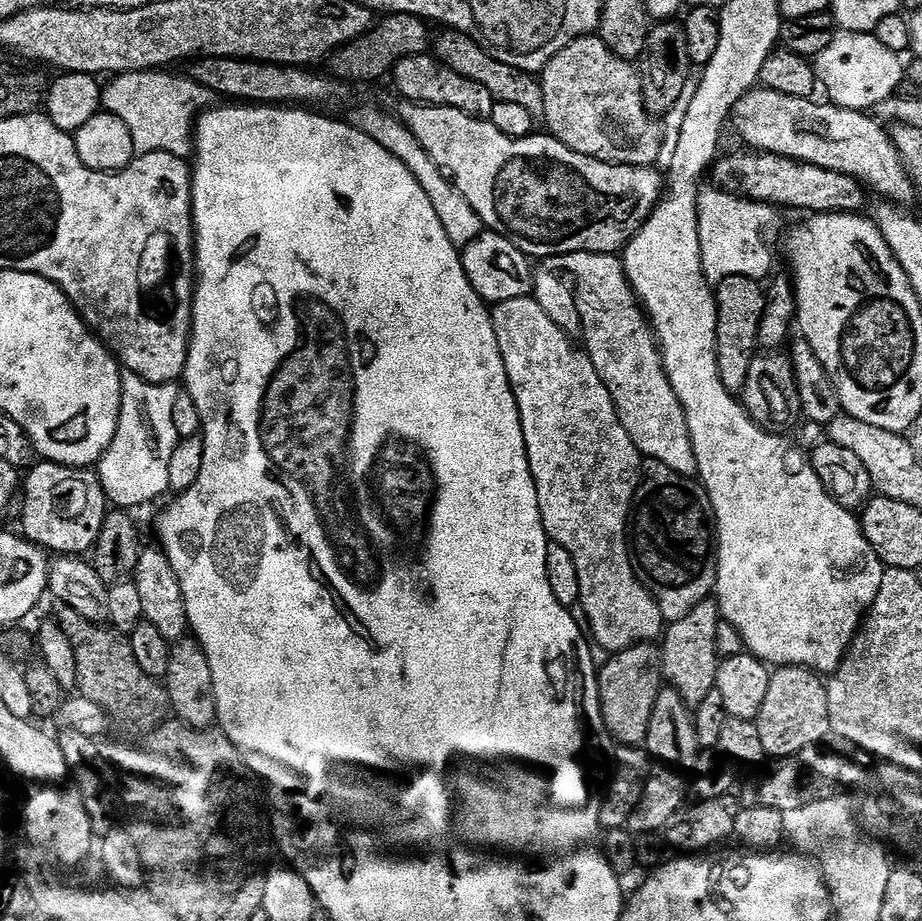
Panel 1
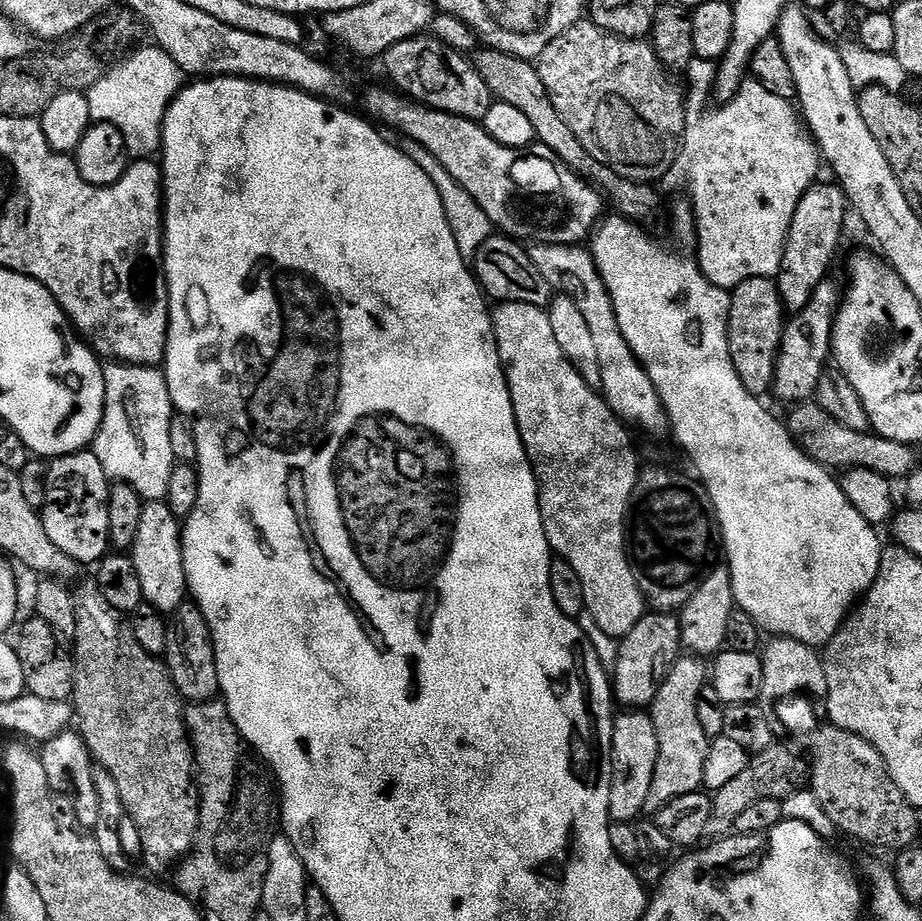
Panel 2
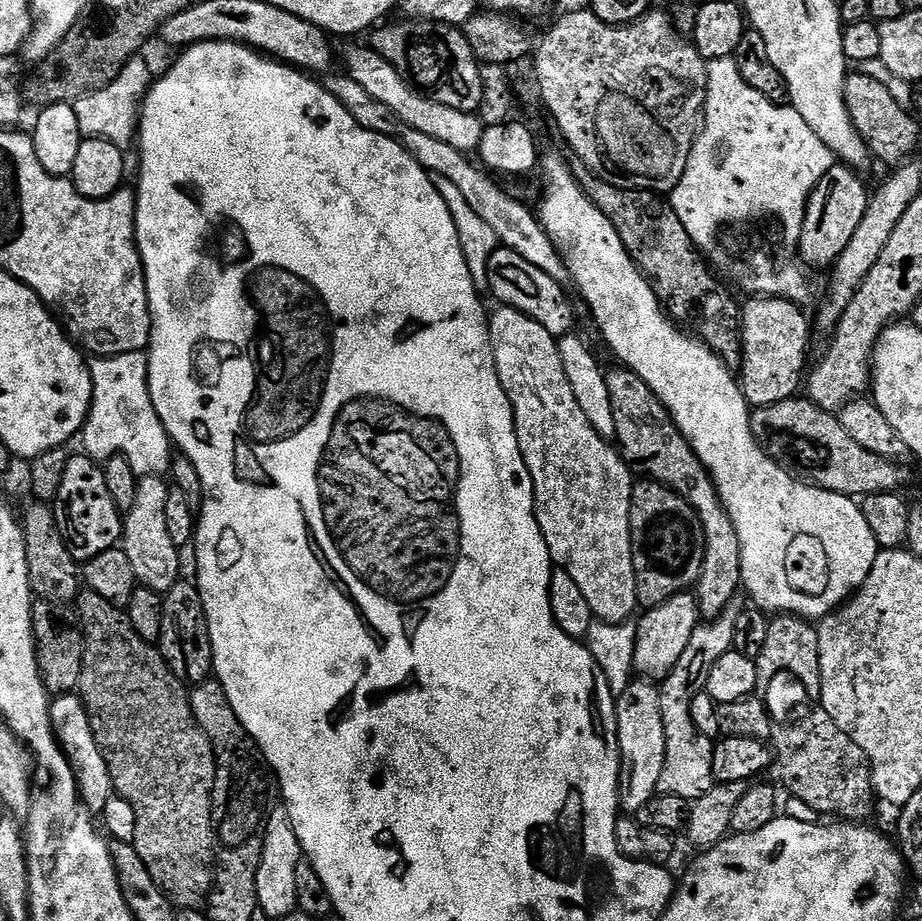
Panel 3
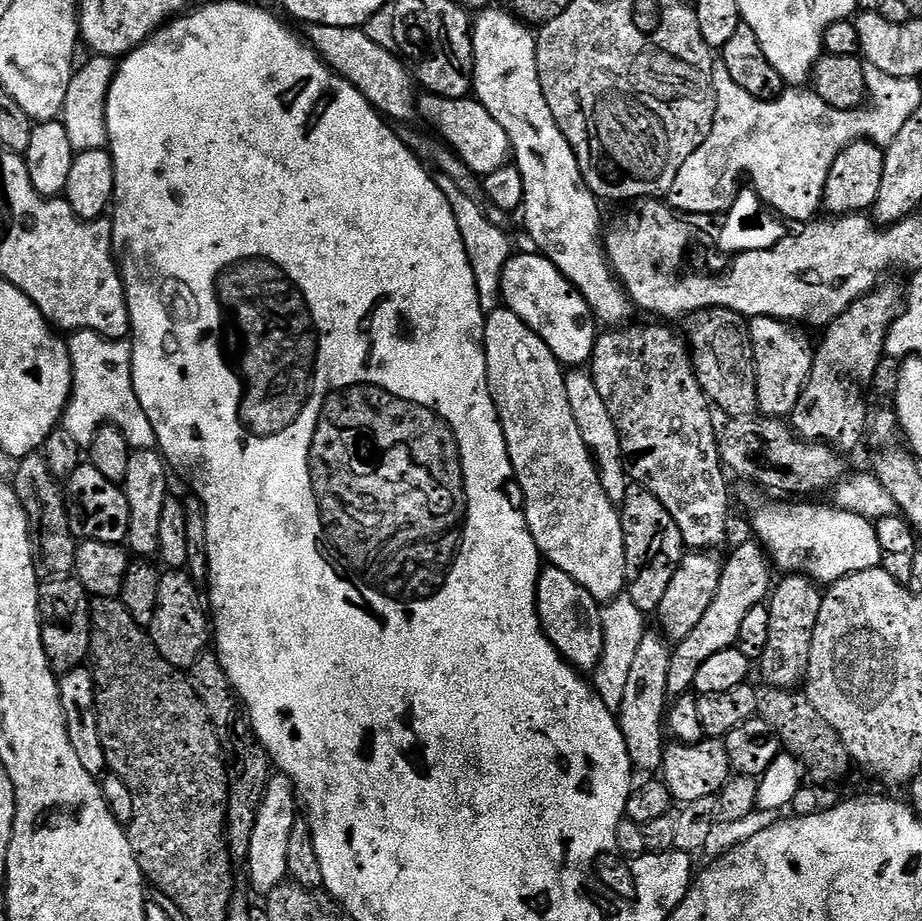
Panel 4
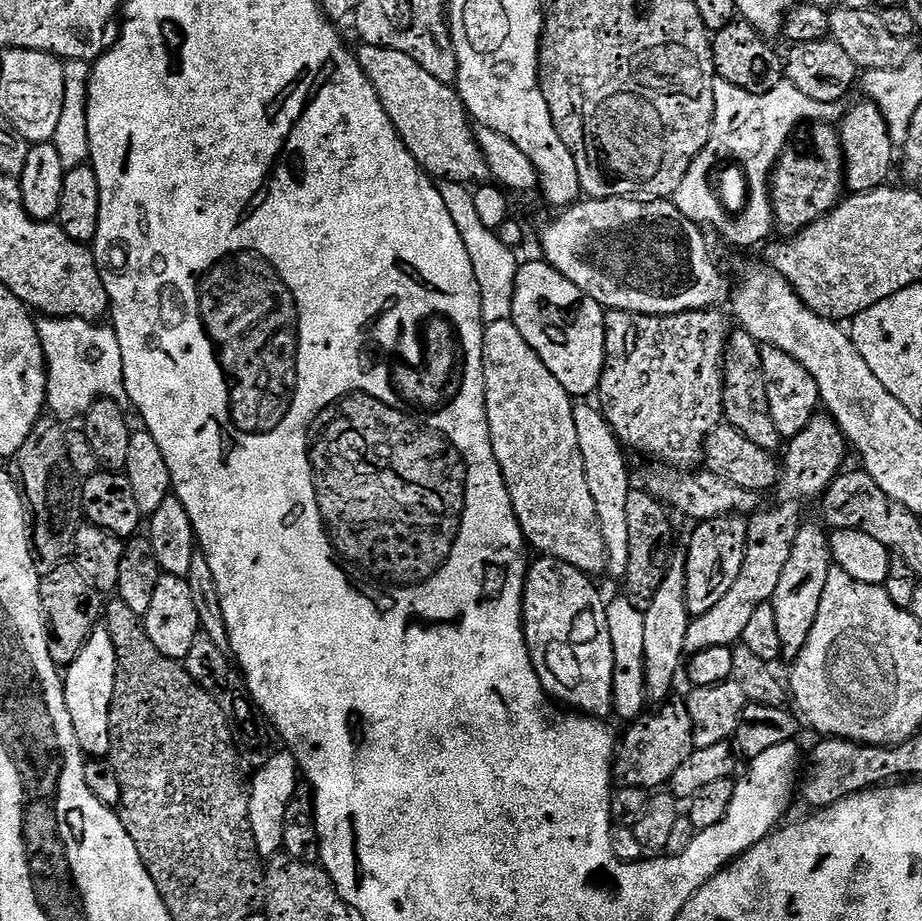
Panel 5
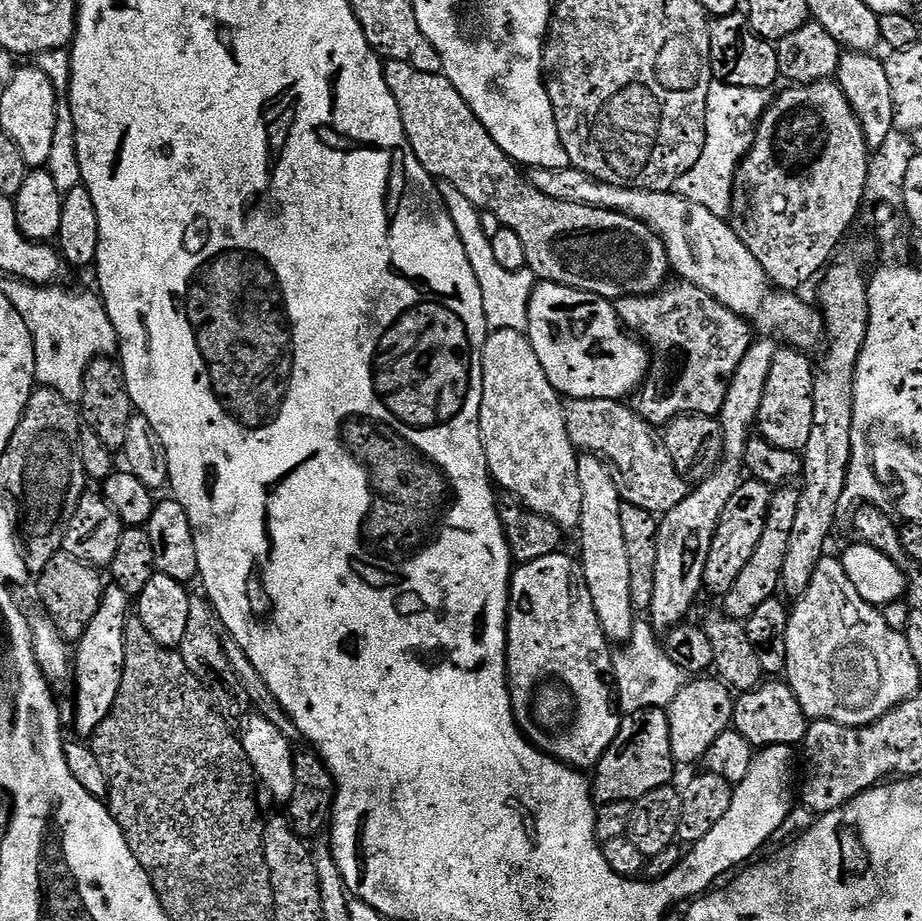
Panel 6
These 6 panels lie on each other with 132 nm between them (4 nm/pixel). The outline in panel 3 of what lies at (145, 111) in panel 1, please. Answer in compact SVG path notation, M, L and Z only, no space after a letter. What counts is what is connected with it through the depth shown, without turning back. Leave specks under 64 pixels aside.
M143 55L136 56L130 62L126 62L126 66L122 66L122 74L118 74L118 78L110 82L110 86L75 100L74 107L78 114L81 137L102 138L125 150L131 149L131 144L133 147L138 136L138 117L142 101L154 83L154 75L152 76L144 59Z

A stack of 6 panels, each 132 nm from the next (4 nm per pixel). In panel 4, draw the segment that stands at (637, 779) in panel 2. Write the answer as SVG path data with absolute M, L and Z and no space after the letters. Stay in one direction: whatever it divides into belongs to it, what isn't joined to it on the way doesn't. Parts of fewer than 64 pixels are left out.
M648 630L631 663L630 678L623 691L621 708L618 713L622 738L632 759L632 767L637 773L656 774L664 763L666 747L666 709L670 703L666 674L670 674L670 644L659 631Z

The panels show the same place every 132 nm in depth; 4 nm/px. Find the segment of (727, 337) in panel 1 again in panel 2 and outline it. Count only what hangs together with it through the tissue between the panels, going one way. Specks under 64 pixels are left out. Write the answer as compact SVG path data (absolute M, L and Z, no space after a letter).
M771 276L746 278L730 292L732 301L728 311L728 349L742 378L742 386L750 394L764 398L772 392L772 379L776 369L776 359L780 353L780 343L786 323L784 303L778 294L778 286Z

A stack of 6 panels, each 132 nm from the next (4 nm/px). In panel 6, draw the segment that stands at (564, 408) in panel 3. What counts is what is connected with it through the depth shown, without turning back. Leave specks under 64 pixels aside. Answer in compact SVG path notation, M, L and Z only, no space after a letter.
M514 330L489 331L488 341L482 350L482 374L484 377L482 378L482 406L480 407L480 437L482 438L482 446L486 454L491 479L501 489L504 487L506 491L513 492L516 495L513 497L523 504L525 508L550 518L561 530L569 530L568 528L572 528L572 530L579 529L580 519L582 518L582 486L578 486L578 462L580 461L580 456L578 455L578 449L572 444L567 433L562 397L550 382L550 378L546 378L546 370L542 370L542 362L538 362L538 354L534 354L534 346L528 341L527 335Z

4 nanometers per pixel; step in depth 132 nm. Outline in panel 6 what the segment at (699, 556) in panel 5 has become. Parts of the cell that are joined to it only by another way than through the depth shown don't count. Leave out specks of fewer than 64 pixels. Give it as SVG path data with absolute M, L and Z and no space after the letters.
M745 479L738 490L734 490L730 502L720 515L718 530L714 534L714 542L710 542L710 558L706 558L704 571L704 588L712 591L716 598L722 598L734 586L738 574L742 574L746 562L750 562L750 554L758 546L758 538L762 538L762 526L766 526L766 514L772 501L773 489L760 480Z

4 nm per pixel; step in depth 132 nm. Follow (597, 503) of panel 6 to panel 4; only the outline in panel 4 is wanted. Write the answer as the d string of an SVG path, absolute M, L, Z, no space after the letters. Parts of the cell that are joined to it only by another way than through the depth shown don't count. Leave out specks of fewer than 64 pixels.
M572 370L564 377L566 382L566 398L570 398L570 410L574 410L574 422L578 422L578 430L582 430L582 438L592 452L596 461L596 469L602 482L602 490L619 506L626 498L626 490L630 486L628 469L624 466L624 455L620 449L618 430L614 426L614 418L610 418L610 410L606 410L606 402L602 402L602 394L598 394L598 386L594 386L591 375L584 370Z

